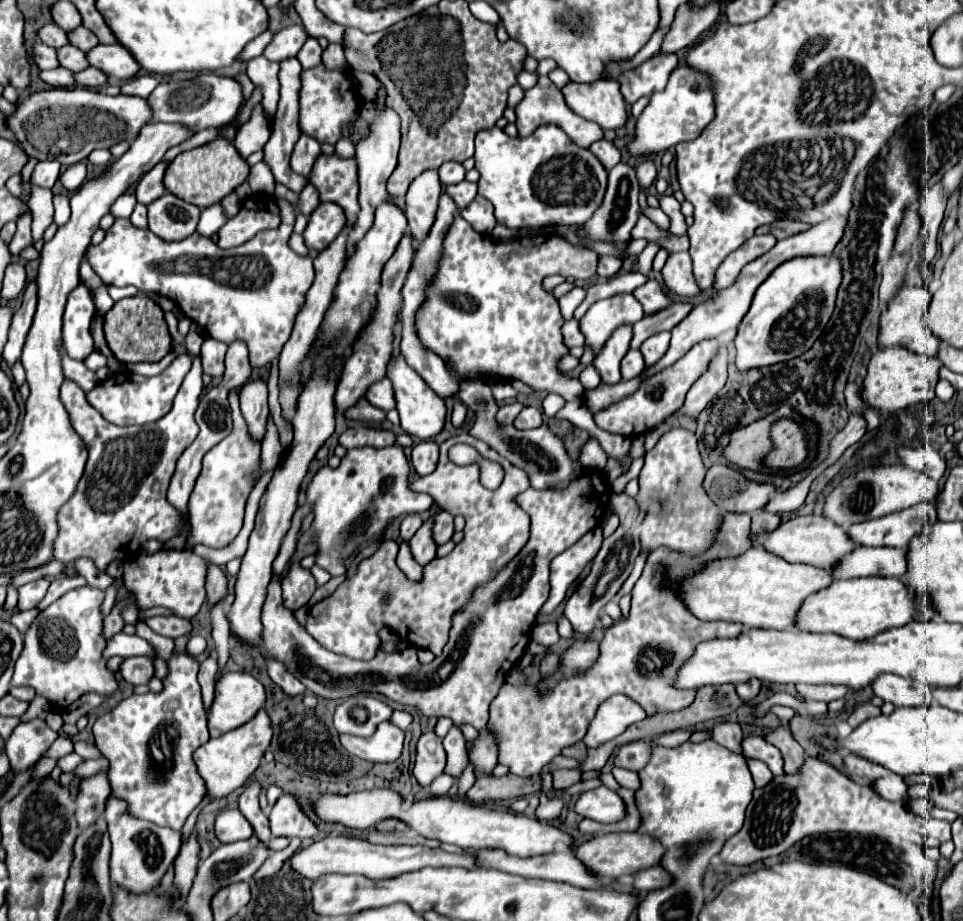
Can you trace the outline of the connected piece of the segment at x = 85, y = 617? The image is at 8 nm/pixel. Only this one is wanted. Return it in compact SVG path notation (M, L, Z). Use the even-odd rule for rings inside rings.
M116 585L106 591L106 597L98 589L90 587L80 587L72 589L70 593L62 595L58 601L54 601L50 607L40 611L40 615L34 619L30 629L24 635L24 649L18 657L12 685L30 685L36 689L36 695L48 699L50 703L58 703L56 709L66 709L70 703L80 699L84 693L96 691L96 693L112 693L116 691L116 679L114 675L106 669L106 663L102 659L102 651L106 647L106 641L102 639L102 615L110 615L114 607L114 597L116 597Z

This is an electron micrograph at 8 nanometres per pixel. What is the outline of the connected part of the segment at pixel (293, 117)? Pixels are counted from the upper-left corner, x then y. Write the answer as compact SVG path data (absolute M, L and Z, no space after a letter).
M296 57L292 59L284 59L280 61L280 103L278 103L278 111L276 111L276 119L272 123L272 135L266 143L266 147L262 149L264 153L264 161L266 165L270 167L276 183L280 185L286 185L288 189L300 193L304 189L304 185L308 183L302 175L292 175L292 169L290 169L290 155L292 155L292 149L296 145L296 141L300 139L300 129L298 129L298 89L300 89L300 71L302 71L302 65L298 63Z

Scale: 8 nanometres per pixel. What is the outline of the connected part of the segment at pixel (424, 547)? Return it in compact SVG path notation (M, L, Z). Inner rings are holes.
M436 507L434 515L430 515L424 525L418 529L418 533L410 539L410 549L412 549L412 555L414 559L420 563L420 565L426 565L430 563L434 557L436 557L436 545L434 545L434 537L432 537L432 525L434 525L434 519L438 513L442 513L444 509L442 507Z

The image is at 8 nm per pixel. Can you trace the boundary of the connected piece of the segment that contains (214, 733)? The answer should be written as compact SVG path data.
M222 673L216 681L216 697L208 713L210 737L216 739L230 729L248 723L266 703L260 681L248 673Z

